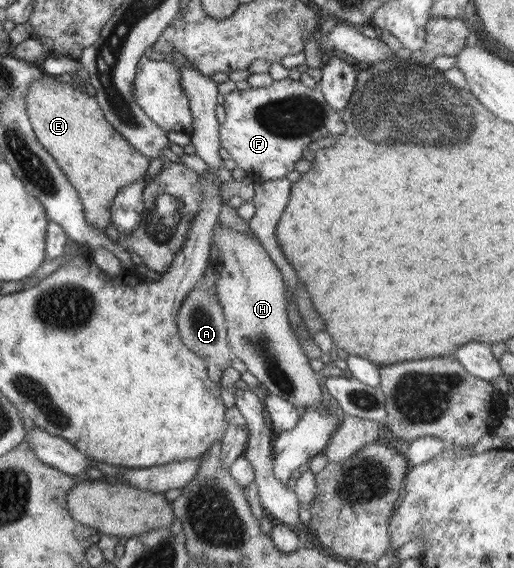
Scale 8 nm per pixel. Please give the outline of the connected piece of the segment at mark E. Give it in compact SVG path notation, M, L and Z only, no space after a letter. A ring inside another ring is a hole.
M43 73L39 80L30 84L26 94L26 111L37 140L43 145L45 151L57 160L59 168L67 176L69 183L77 189L77 195L83 204L85 221L91 227L104 232L111 223L110 208L117 194L125 186L142 180L146 176L150 162L113 128L95 97L79 90L76 83L63 83L55 78L57 76Z

